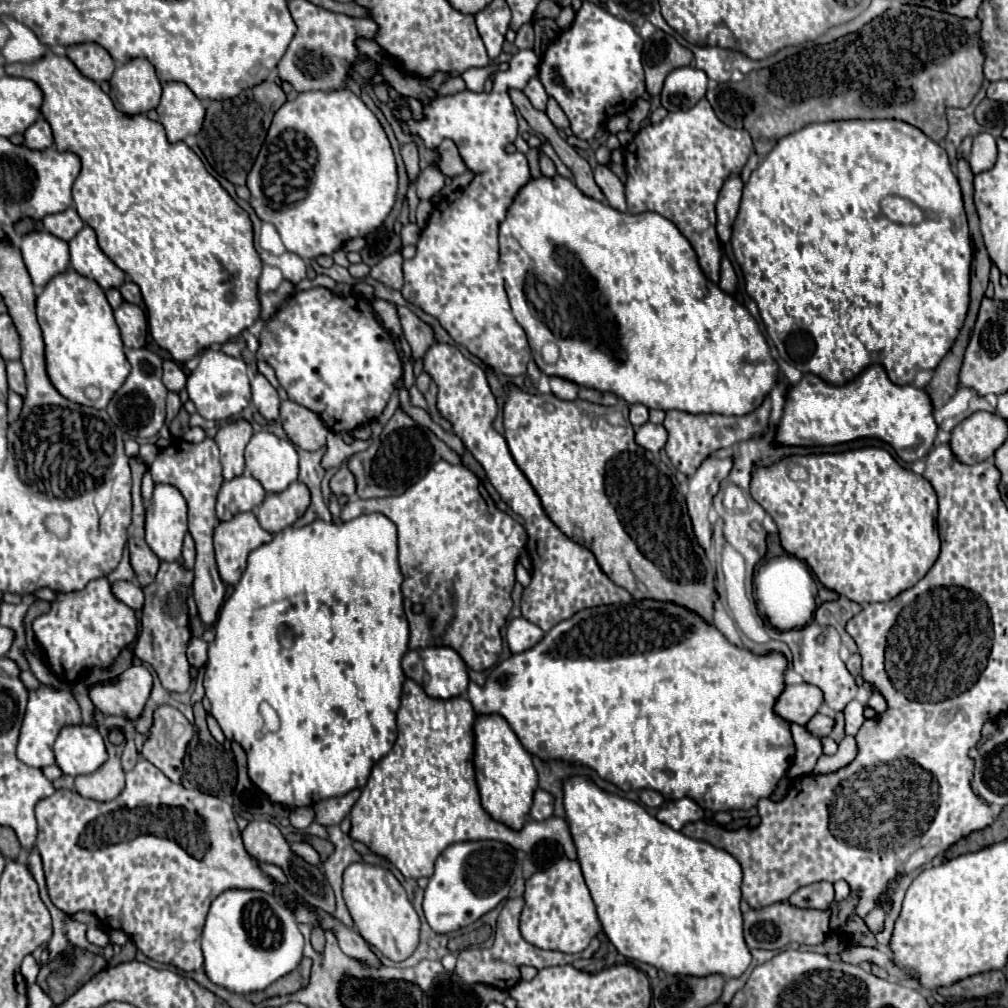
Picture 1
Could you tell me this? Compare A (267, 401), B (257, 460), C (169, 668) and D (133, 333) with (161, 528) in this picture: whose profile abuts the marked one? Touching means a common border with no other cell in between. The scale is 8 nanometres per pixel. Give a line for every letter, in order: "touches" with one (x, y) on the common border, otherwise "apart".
A: apart
B: apart
C: touches (170, 561)
D: apart

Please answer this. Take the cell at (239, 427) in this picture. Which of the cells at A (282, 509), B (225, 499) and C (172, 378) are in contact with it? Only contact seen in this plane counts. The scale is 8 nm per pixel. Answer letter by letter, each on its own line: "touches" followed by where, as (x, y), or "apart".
A: apart
B: touches (235, 476)
C: apart

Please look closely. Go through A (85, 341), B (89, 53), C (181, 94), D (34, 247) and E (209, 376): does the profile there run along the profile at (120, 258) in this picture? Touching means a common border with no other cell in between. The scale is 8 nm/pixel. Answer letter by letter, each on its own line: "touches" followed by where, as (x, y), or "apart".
A: apart
B: touches (80, 71)
C: touches (166, 135)
D: apart
E: touches (208, 347)

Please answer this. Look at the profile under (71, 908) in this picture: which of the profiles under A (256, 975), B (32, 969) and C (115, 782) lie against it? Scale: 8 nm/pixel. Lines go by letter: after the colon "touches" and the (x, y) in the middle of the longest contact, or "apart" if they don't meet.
A: touches (231, 888)
B: apart
C: touches (102, 801)

